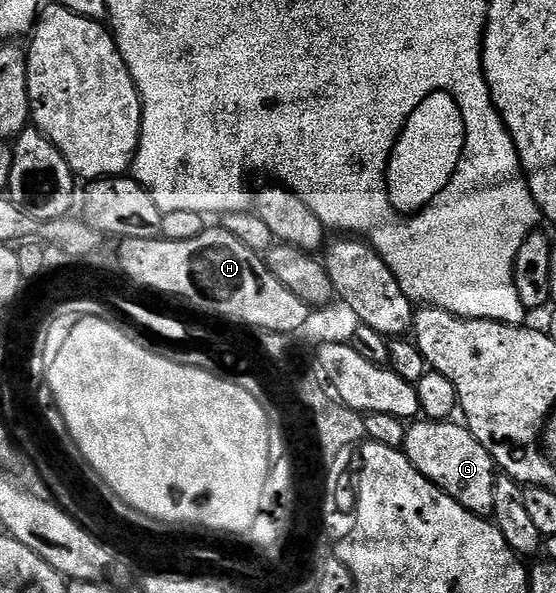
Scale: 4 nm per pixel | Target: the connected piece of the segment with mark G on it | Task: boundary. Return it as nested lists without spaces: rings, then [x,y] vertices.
[[[417,419],[406,428],[403,452],[405,457],[435,487],[439,487],[455,503],[459,503],[467,511],[488,518],[495,507],[495,479],[499,476],[491,455],[471,435],[471,431],[456,420],[430,421]]]

